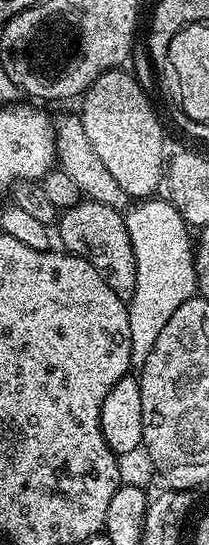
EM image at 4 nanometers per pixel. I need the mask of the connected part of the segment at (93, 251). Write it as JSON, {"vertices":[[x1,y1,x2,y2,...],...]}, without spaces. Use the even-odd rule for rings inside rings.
{"vertices":[[87,199,80,200,77,205,63,210,58,217,60,241,65,250,74,257,86,259,110,283,114,295,130,299,136,286,136,260,134,247,130,243,128,222,125,214,106,203,98,203]]}

